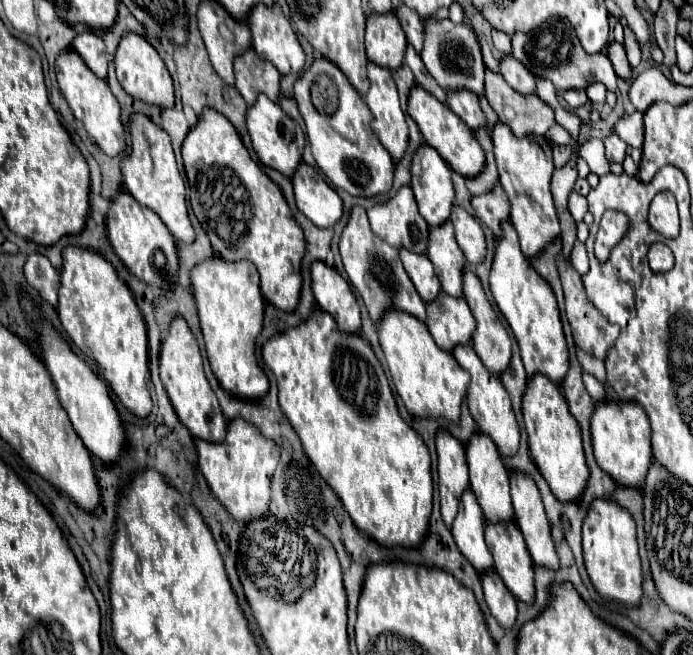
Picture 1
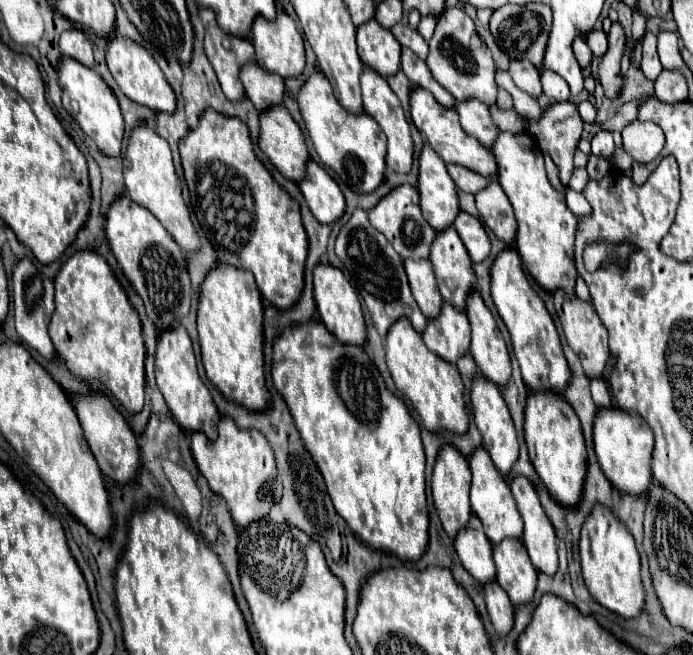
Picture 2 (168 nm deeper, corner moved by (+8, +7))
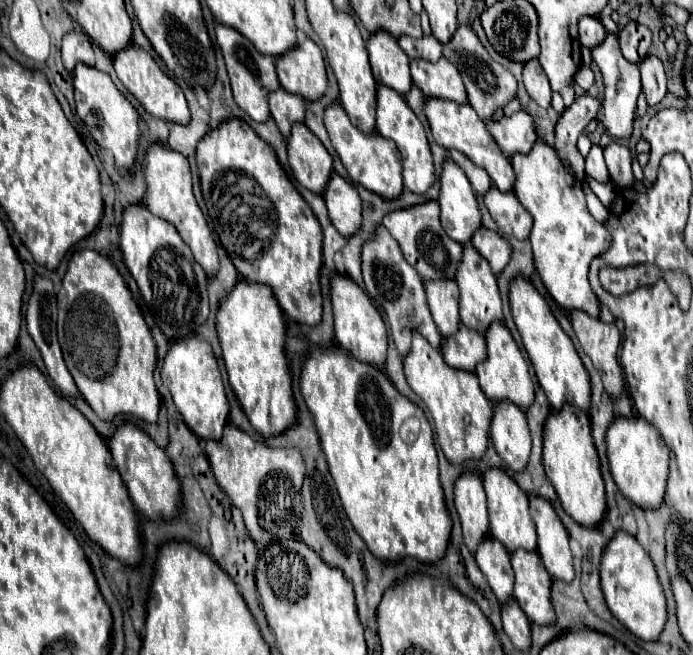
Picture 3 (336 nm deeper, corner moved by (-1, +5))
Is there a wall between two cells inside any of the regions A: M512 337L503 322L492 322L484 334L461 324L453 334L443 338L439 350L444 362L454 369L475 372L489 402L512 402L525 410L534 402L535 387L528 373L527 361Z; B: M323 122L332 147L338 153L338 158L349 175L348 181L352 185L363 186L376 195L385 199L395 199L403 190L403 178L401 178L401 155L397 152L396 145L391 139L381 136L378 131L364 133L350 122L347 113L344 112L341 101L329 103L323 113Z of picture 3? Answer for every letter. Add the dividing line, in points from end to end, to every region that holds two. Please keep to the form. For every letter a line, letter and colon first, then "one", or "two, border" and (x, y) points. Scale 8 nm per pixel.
A: two, border (484, 334), (486, 354), (474, 367), (475, 371)
B: one

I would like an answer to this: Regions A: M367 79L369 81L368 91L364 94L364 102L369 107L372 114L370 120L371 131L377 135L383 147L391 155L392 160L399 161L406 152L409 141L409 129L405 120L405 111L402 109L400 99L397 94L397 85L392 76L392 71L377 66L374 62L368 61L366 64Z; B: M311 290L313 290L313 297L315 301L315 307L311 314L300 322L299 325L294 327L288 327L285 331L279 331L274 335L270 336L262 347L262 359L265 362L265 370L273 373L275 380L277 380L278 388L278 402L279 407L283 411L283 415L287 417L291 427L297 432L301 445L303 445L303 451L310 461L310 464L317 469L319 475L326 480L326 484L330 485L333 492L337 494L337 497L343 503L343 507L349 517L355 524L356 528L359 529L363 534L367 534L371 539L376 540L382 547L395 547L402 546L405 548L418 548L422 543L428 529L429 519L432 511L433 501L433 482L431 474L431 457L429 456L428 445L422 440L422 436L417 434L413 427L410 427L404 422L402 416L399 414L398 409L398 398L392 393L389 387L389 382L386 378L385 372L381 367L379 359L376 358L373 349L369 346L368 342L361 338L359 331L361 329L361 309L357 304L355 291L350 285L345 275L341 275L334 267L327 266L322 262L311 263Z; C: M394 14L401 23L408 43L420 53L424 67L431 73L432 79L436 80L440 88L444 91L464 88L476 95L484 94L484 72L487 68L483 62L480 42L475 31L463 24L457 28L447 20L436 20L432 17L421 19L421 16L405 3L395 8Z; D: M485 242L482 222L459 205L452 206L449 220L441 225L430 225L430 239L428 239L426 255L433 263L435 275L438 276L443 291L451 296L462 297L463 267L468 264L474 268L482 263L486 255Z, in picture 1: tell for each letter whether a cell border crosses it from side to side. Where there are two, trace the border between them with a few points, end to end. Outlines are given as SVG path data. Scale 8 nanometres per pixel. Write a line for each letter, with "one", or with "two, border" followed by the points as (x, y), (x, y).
A: one
B: two, border (315, 306), (317, 305), (326, 311), (344, 331), (358, 333)
C: two, border (424, 19), (423, 42), (420, 52)
D: two, border (449, 219), (453, 226), (456, 244), (462, 251), (467, 263)

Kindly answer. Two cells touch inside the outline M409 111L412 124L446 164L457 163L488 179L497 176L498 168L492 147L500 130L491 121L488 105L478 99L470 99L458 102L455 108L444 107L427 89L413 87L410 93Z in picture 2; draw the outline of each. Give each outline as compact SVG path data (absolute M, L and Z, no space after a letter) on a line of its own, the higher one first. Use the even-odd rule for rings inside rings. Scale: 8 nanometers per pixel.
M413 87L410 93L409 111L412 124L446 164L457 163L488 179L497 176L498 168L492 150L484 147L476 137L464 131L455 108L439 104L427 89Z
M470 99L458 102L455 109L464 131L476 137L484 147L492 150L500 130L491 121L488 105L478 99Z

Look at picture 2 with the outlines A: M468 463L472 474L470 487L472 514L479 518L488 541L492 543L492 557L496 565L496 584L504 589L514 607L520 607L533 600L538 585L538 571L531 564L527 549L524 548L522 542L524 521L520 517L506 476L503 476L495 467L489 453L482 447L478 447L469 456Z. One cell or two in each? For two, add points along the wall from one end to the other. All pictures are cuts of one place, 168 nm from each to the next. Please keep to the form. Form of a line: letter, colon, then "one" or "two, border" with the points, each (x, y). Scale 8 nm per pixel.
A: two, border (521, 540), (517, 538), (503, 538), (493, 546)

